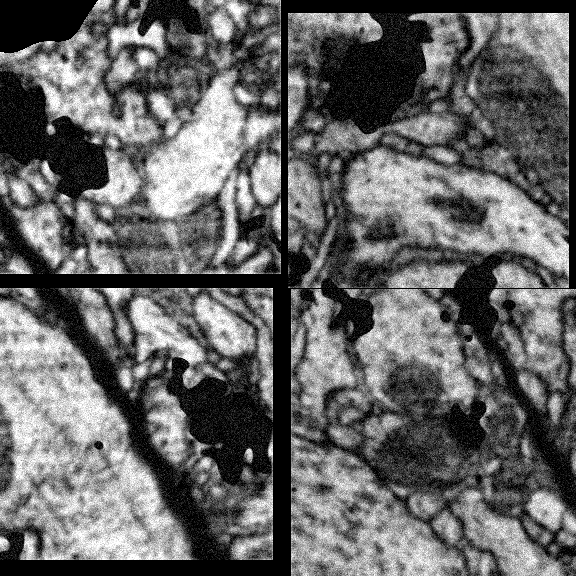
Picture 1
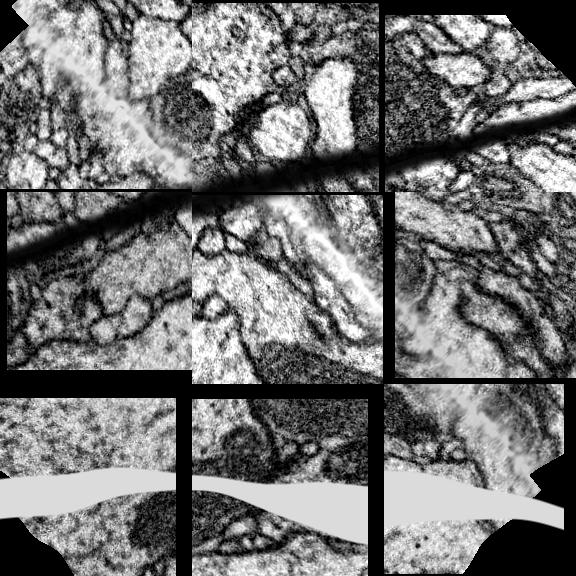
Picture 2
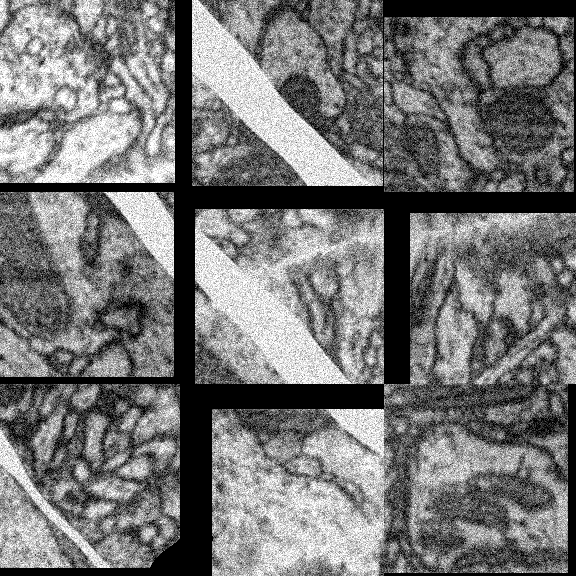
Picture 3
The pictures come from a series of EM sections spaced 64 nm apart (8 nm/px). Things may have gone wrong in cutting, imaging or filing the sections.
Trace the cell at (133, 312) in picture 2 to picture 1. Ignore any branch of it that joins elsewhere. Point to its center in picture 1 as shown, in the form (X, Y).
(449, 529)

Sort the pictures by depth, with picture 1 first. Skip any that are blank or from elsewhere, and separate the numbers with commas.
1, 3, 2

